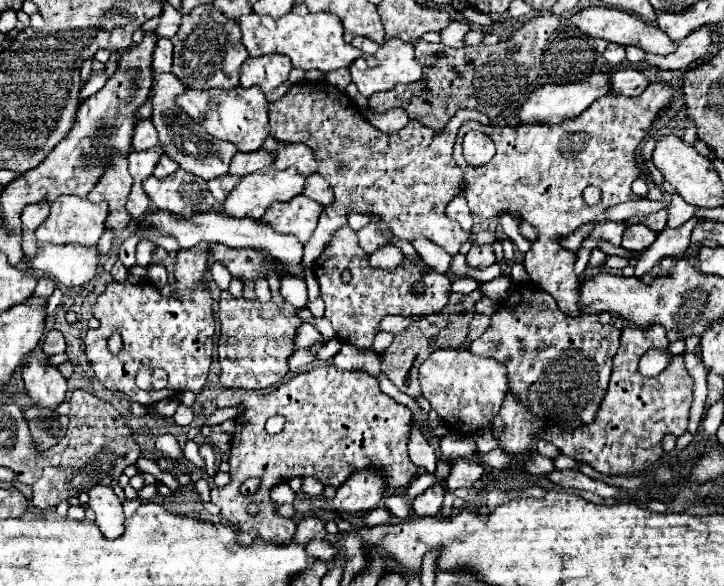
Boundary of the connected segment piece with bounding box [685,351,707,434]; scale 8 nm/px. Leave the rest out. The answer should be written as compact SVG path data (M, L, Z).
M694 351L685 354L685 366L687 366L689 374L694 379L693 408L691 408L691 418L689 418L687 432L697 434L699 422L703 418L703 402L705 402L705 396L707 396L707 370L703 366L701 356Z

